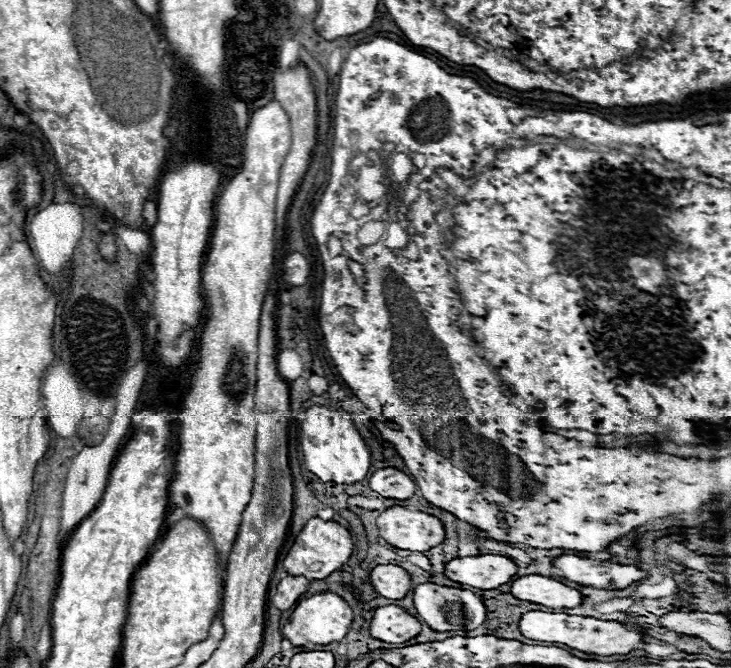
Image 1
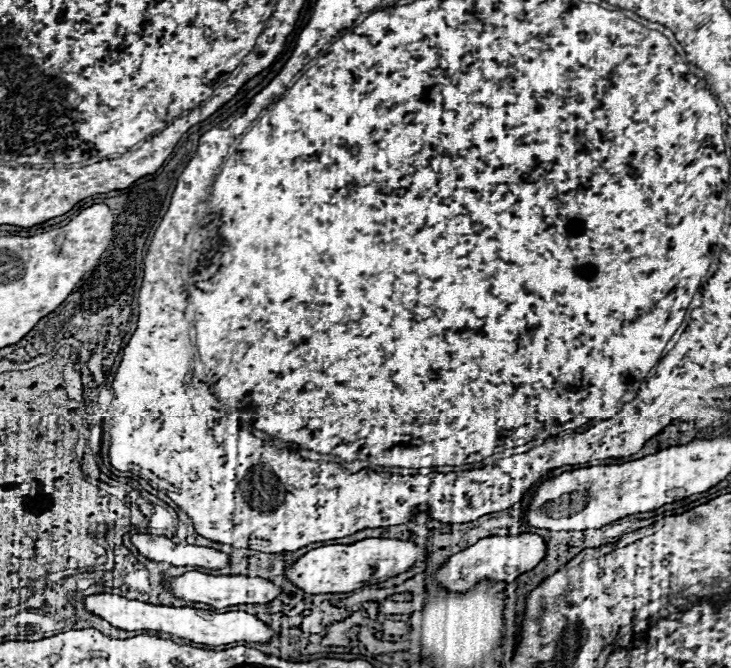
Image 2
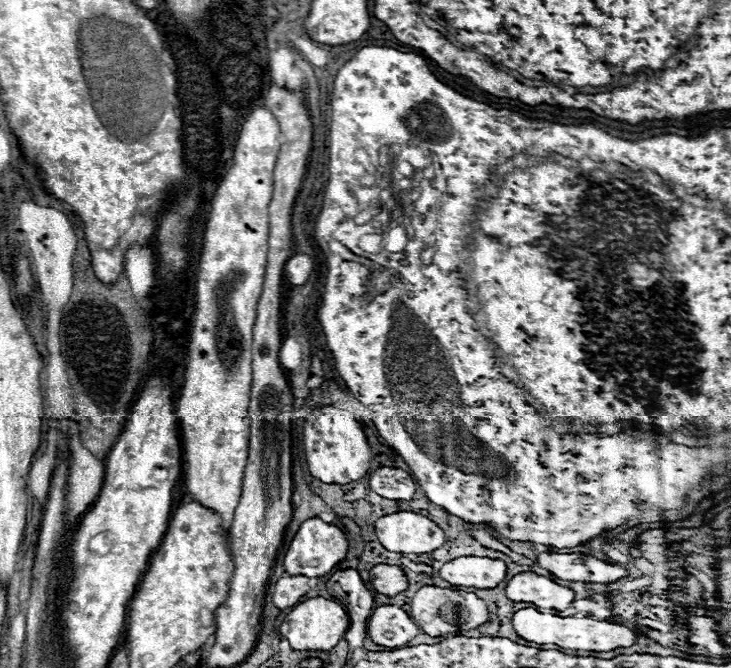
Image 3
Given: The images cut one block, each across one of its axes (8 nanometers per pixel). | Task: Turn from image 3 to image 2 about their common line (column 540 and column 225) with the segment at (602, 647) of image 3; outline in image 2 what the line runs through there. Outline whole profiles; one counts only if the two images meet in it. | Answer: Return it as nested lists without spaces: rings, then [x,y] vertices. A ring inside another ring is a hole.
[[[94,594],[84,598],[84,604],[86,604],[86,610],[104,618],[116,628],[156,630],[156,632],[166,632],[166,634],[186,638],[198,644],[208,644],[208,646],[220,646],[230,642],[268,644],[278,636],[276,630],[272,630],[268,624],[264,624],[262,620],[258,620],[254,614],[248,614],[248,612],[208,612],[208,610],[196,610],[196,608],[174,608],[174,606],[162,606],[162,604],[148,604],[140,600],[128,600],[116,594]]]

